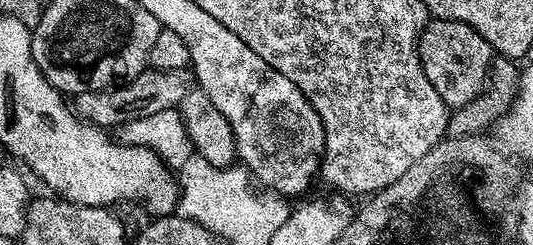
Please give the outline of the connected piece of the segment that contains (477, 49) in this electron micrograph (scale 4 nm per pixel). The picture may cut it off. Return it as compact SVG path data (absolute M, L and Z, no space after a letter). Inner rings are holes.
M449 18L429 21L420 33L416 51L422 64L422 72L426 72L426 80L434 84L434 92L442 96L449 108L470 104L470 100L484 93L494 51L482 35L474 32L474 28Z

